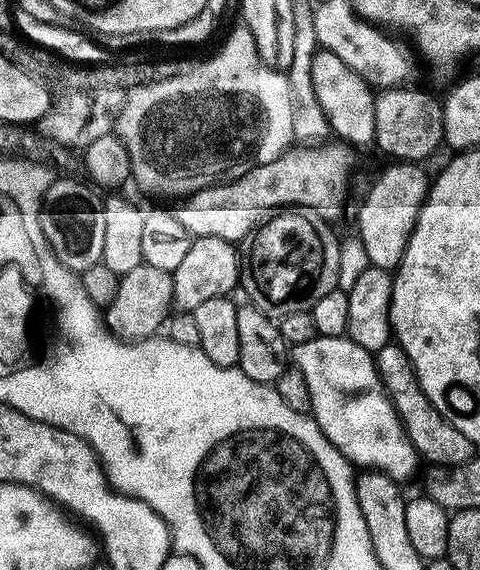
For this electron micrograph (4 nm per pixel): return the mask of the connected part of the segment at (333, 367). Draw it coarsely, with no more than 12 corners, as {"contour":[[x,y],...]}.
{"contour":[[296,344],[321,432],[352,464],[406,481],[419,456],[374,356]]}

